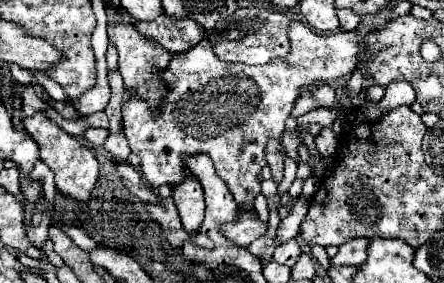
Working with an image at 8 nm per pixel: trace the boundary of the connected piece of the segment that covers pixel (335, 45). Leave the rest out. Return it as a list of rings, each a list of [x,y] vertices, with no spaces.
[[[294,22],[290,26],[290,44],[296,54],[296,70],[288,70],[282,62],[272,62],[266,66],[246,66],[238,62],[224,62],[214,56],[209,41],[204,38],[196,46],[178,52],[172,56],[170,68],[154,70],[154,76],[166,82],[166,96],[162,100],[160,112],[156,114],[156,108],[150,106],[148,100],[142,100],[138,94],[130,94],[122,104],[122,118],[124,118],[124,136],[130,142],[130,148],[134,154],[142,160],[142,174],[148,180],[150,186],[174,186],[182,180],[194,178],[190,170],[186,168],[184,160],[186,156],[198,156],[208,154],[214,162],[216,174],[222,176],[226,186],[230,188],[236,204],[238,204],[238,220],[234,224],[222,224],[222,234],[226,240],[234,242],[236,246],[248,246],[268,230],[268,222],[262,222],[260,216],[254,212],[254,198],[260,194],[260,180],[258,174],[266,166],[266,146],[270,138],[280,138],[286,120],[296,104],[296,100],[302,96],[302,92],[314,92],[318,88],[318,82],[334,82],[340,76],[350,74],[358,62],[364,56],[364,36],[358,32],[338,32],[338,40],[332,40],[330,36],[322,36],[312,32],[302,22]]]

